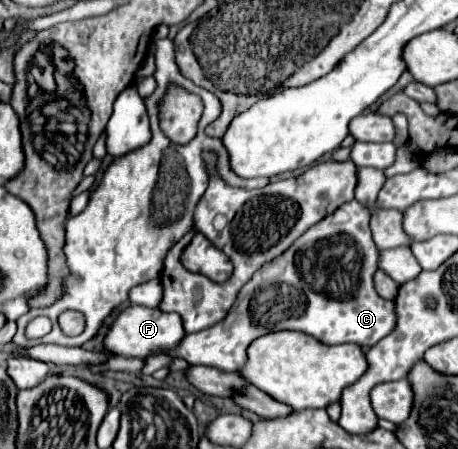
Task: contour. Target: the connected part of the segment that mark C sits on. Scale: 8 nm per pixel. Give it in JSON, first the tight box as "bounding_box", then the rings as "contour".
{"bounding_box":[178,200,396,372],"contour":[[[354,200],[342,204],[334,214],[326,216],[310,230],[306,230],[284,254],[264,264],[240,290],[236,304],[220,322],[210,330],[188,334],[178,346],[178,356],[188,360],[192,366],[206,364],[224,372],[238,372],[246,364],[246,350],[256,338],[278,332],[278,330],[300,330],[324,344],[344,344],[356,342],[362,346],[374,346],[396,326],[396,306],[394,300],[384,300],[374,288],[374,272],[378,270],[380,250],[372,240],[370,226],[354,226]]]}

